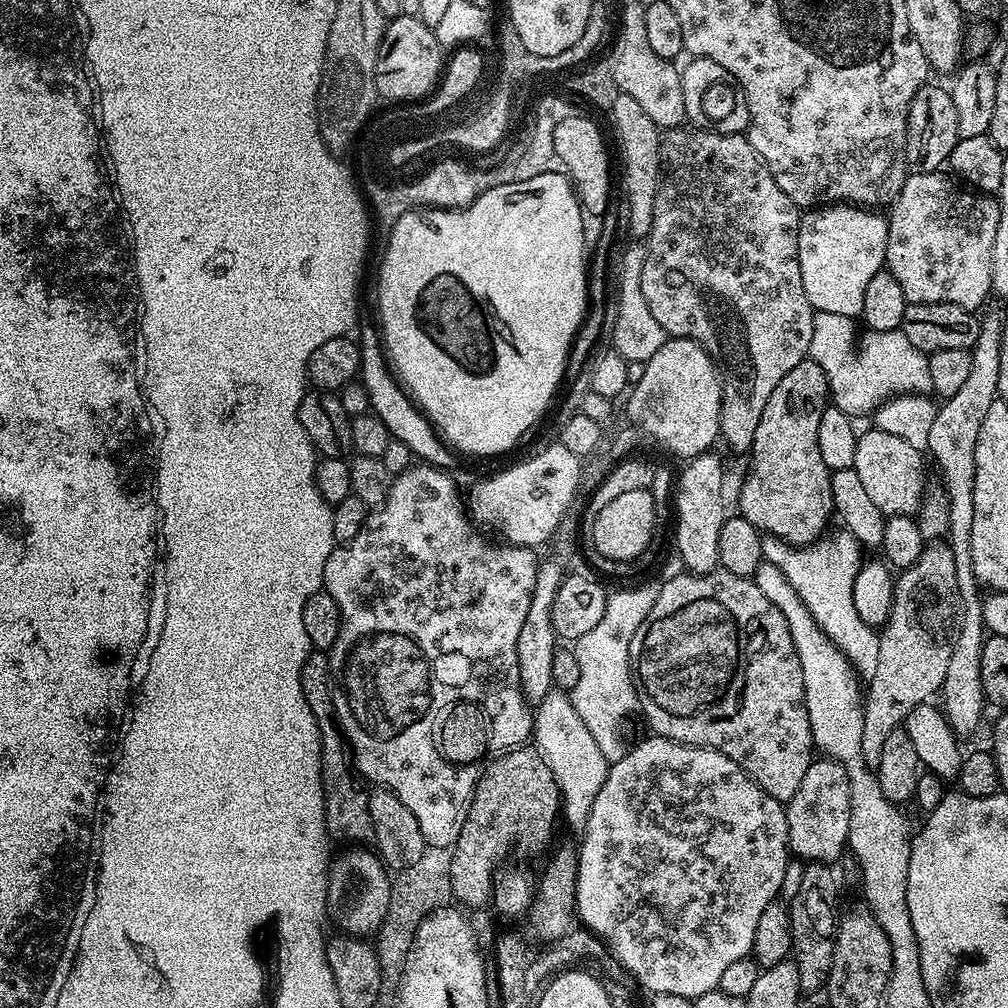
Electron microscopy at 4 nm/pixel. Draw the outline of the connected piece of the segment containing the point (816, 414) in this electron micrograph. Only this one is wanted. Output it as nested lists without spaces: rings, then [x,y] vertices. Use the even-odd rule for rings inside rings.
[[[805,358],[770,394],[766,402],[766,410],[762,410],[762,418],[758,422],[758,430],[754,430],[754,442],[750,449],[752,461],[748,464],[748,477],[740,488],[739,515],[750,522],[758,531],[766,536],[776,536],[783,544],[803,546],[814,544],[825,535],[824,527],[834,516],[832,507],[832,491],[830,482],[832,473],[828,471],[826,462],[822,462],[822,454],[818,451],[818,421],[821,420],[825,408],[829,407],[830,397],[826,374],[822,367],[810,358]]]

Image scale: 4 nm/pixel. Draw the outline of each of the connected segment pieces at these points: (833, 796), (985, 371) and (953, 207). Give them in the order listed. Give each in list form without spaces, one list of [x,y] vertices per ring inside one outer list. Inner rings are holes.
[[[813,759],[806,770],[806,778],[802,778],[802,786],[798,786],[798,794],[787,800],[784,813],[788,827],[788,847],[793,857],[801,856],[801,861],[826,865],[839,861],[845,855],[850,834],[850,782],[844,767],[837,760]]]
[[[984,316],[980,322],[978,342],[970,350],[972,365],[970,374],[958,394],[947,397],[937,407],[936,417],[931,423],[927,451],[936,459],[939,479],[944,485],[950,502],[950,526],[946,537],[954,554],[954,566],[958,574],[958,594],[962,611],[960,629],[950,654],[950,663],[946,665],[946,678],[942,689],[944,717],[950,722],[957,737],[965,738],[980,724],[984,716],[986,701],[982,690],[982,646],[986,639],[986,629],[982,618],[982,592],[976,582],[972,569],[972,531],[974,530],[974,446],[978,442],[978,430],[982,418],[986,418],[990,406],[998,399],[998,362],[1000,361],[1000,343],[1005,325],[1000,325],[996,316]]]
[[[912,172],[906,178],[902,190],[892,201],[887,213],[888,237],[884,263],[886,271],[898,278],[902,294],[909,304],[933,304],[946,302],[976,312],[992,291],[992,255],[994,237],[1001,221],[1000,203],[992,194],[981,194],[976,190],[955,184],[951,175],[938,172]]]

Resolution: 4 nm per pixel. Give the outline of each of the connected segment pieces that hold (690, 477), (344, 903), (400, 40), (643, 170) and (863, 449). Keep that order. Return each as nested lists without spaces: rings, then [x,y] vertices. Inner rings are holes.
[[[715,451],[703,452],[701,456],[691,457],[676,480],[676,548],[675,555],[682,558],[689,573],[705,576],[707,572],[717,571],[718,534],[726,519],[724,512],[724,466]]]
[[[348,846],[340,857],[333,859],[328,866],[328,910],[327,915],[337,924],[341,933],[363,937],[368,928],[376,928],[385,916],[386,910],[393,907],[392,880],[389,869],[375,851],[367,852],[364,846]]]
[[[399,15],[387,21],[384,37],[380,40],[380,49],[376,59],[376,95],[392,102],[422,101],[437,87],[446,64],[445,49],[440,47],[435,31],[424,25],[419,16]]]
[[[620,94],[610,109],[616,140],[620,143],[620,160],[624,163],[624,192],[628,195],[628,232],[646,238],[654,222],[654,198],[662,179],[662,132],[650,117],[634,102]]]
[[[877,426],[870,427],[869,432],[861,431],[856,437],[852,471],[858,474],[862,487],[866,489],[874,506],[882,510],[885,518],[890,516],[912,516],[919,512],[920,501],[924,499],[924,460],[922,452],[910,446],[897,435],[884,433]]]

